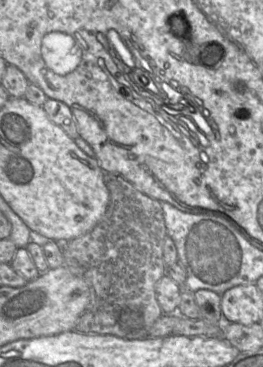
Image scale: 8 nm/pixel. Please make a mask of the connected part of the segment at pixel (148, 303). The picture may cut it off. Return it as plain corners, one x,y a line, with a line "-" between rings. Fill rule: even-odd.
105,173
109,190
109,206
101,221
87,234
61,243
64,265
83,279
91,292
86,310
75,324
74,330
88,334
111,334
124,339
143,339
153,323
163,314
156,299
155,286
166,274
163,248
166,227
161,203
137,190
130,182
115,174

